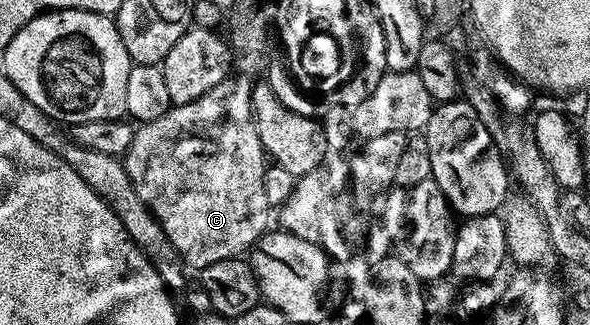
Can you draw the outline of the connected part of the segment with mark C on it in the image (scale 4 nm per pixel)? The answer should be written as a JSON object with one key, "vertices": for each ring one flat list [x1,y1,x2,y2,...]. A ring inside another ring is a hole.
{"vertices":[[230,76,225,78,219,84,215,84,215,88,211,88,211,92,203,92,203,96,199,96,199,100,191,100,182,106,172,105,167,112,163,112,163,116,159,116,159,120,151,120,138,125,133,131,131,148,127,148,127,152,123,156,125,171,127,176,131,176,131,184,135,184,135,192,139,192,139,200,143,200,143,204,147,204,147,208,153,213,155,220,159,220,163,232,167,232,167,240,171,240,175,252,179,252,181,261,185,263,186,267,193,269,194,266,194,271,197,272,200,272,207,264,217,263,218,260,242,257,246,252,252,250,253,245,271,226,271,207,267,204,267,195,263,188,267,155,259,140,259,132,255,128,253,109,251,108,252,91,253,82,248,77]]}

